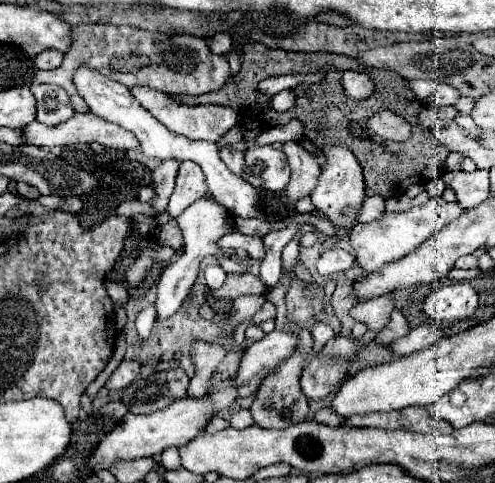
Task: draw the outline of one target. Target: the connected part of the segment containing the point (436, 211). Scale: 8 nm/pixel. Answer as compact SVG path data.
M441 197L441 199L429 199L425 205L413 207L405 213L381 215L379 219L383 219L383 223L379 223L375 219L371 223L355 225L349 237L351 237L351 245L355 249L355 257L363 267L363 277L379 271L379 267L393 263L395 259L401 259L403 255L409 255L411 251L415 251L415 247L425 243L433 233L443 229L447 223L453 223L455 219L459 219L459 215L463 215L463 213L467 213L467 209L459 207L459 201L449 203Z

